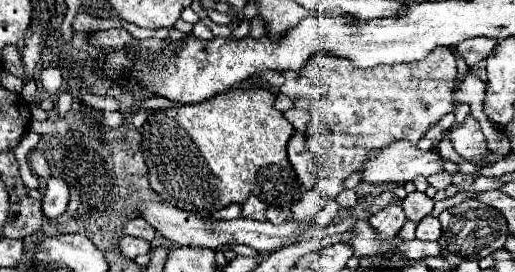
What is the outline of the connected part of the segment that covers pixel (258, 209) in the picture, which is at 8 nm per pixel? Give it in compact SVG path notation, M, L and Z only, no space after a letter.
M250 196L242 204L242 216L244 218L252 218L252 220L260 220L260 222L266 222L266 204L262 200L258 200L256 196Z

